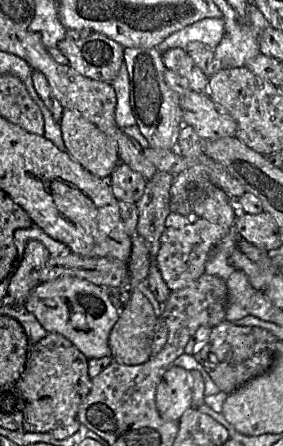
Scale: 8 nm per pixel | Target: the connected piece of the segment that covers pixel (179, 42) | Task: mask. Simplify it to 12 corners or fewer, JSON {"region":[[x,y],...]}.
{"region":[[204,18],[172,33],[156,48],[187,51],[196,41],[214,49],[222,18]]}

